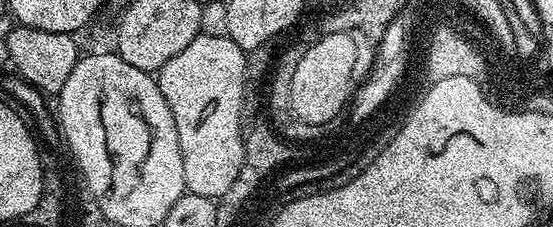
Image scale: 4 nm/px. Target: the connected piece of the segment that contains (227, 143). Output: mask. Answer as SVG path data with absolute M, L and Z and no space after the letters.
M199 34L195 41L191 41L191 45L187 45L187 49L183 49L183 53L175 53L175 57L171 57L171 61L167 61L167 65L156 72L159 89L175 117L175 133L179 133L179 149L183 157L185 189L190 195L216 201L223 193L227 193L227 189L231 189L235 177L239 177L241 170L246 167L242 118L245 103L245 59L246 52L235 45L235 41L228 35L211 37Z

